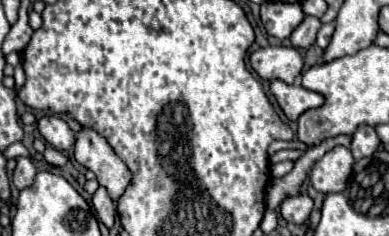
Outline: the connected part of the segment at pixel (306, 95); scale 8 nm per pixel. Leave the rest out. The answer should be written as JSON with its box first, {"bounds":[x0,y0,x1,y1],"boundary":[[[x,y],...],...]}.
{"bounds":[269,79,323,121],"boundary":[[[275,79],[269,89],[275,95],[283,113],[287,115],[287,119],[291,119],[291,121],[297,121],[297,117],[303,111],[323,105],[323,95],[319,95],[315,91],[307,91],[301,85],[287,85],[287,83]]]}

